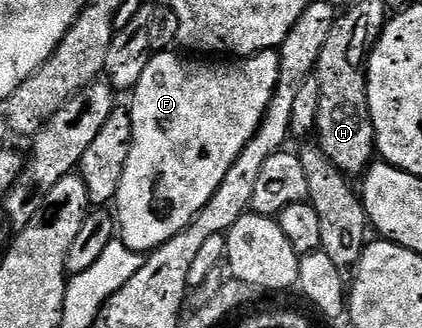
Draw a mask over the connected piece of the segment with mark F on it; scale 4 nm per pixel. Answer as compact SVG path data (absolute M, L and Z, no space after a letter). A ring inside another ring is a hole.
M163 49L158 53L152 54L149 65L145 73L141 73L141 81L133 88L135 104L129 107L131 120L133 121L133 137L131 138L131 152L129 161L125 165L125 177L119 186L119 192L113 200L114 210L117 212L117 231L129 249L140 253L150 253L155 248L165 245L173 237L180 235L197 216L207 208L207 203L217 193L219 186L225 181L232 165L237 161L239 154L247 148L247 143L259 131L263 124L263 118L267 116L271 102L275 97L275 90L279 85L279 53L278 50L261 51L258 55L250 57L239 57L234 61L215 61L210 67L207 63L198 63L198 58L182 59L171 49Z

